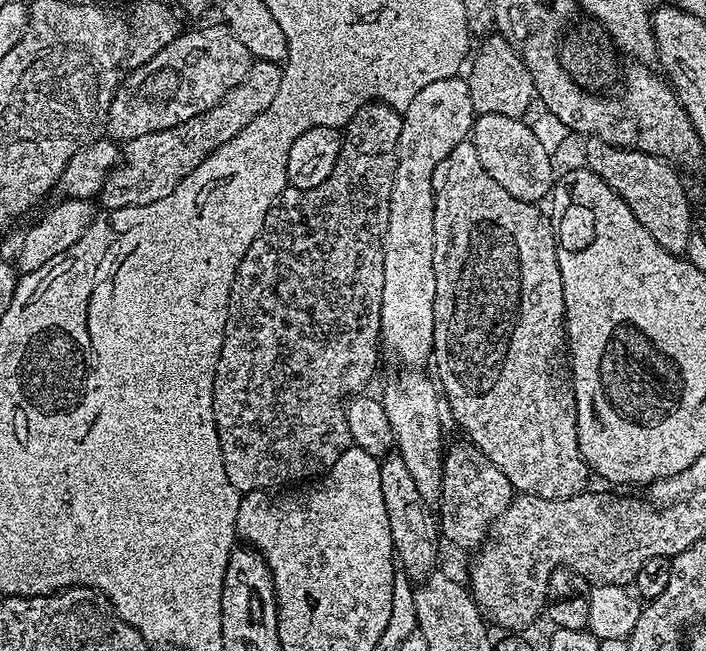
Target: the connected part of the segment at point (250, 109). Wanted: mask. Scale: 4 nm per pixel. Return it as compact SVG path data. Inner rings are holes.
M253 59L250 70L238 86L234 86L210 110L199 112L194 118L174 126L170 130L158 130L150 134L142 134L138 138L127 141L122 148L122 162L118 163L105 179L98 195L104 210L125 208L126 206L150 206L150 202L158 202L158 198L166 198L186 174L198 170L218 146L226 146L230 138L242 134L270 102L278 95L278 86L282 86L284 70L280 64Z

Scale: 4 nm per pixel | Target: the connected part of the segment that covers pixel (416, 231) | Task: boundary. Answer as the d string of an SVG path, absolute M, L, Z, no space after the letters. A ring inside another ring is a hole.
M457 74L450 78L442 78L442 82L430 82L430 86L422 86L410 102L410 106L403 112L404 121L402 122L402 134L398 142L398 162L396 163L396 173L394 174L394 186L390 194L390 222L386 230L384 239L384 281L382 282L382 310L380 311L380 338L383 347L388 347L402 363L409 369L420 370L424 363L429 363L432 354L432 343L434 342L434 202L436 201L436 191L434 190L434 170L442 158L454 150L463 140L469 139L472 122L476 119L478 113L474 110L474 102L470 102L470 86L463 75Z

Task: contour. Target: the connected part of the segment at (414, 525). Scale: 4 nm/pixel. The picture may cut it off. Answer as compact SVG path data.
M388 454L380 460L380 477L382 499L386 502L386 518L390 518L390 538L395 559L409 580L419 582L437 567L436 551L442 545L433 505L422 498L410 470L406 470L406 462L402 462L398 454Z

